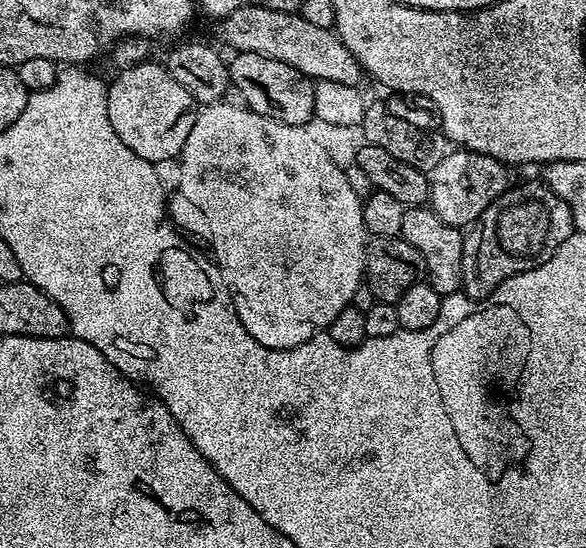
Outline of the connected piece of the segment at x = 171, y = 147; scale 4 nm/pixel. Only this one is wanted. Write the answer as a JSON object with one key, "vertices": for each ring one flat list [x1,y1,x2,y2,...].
{"vertices":[[154,59,125,66,119,73,122,74,109,82,106,91,108,123,112,123,112,131,116,131,124,147,136,151,140,159,155,163,173,162,182,152,188,131,192,131,196,112,192,95,168,75,165,64,158,62,157,65]]}

